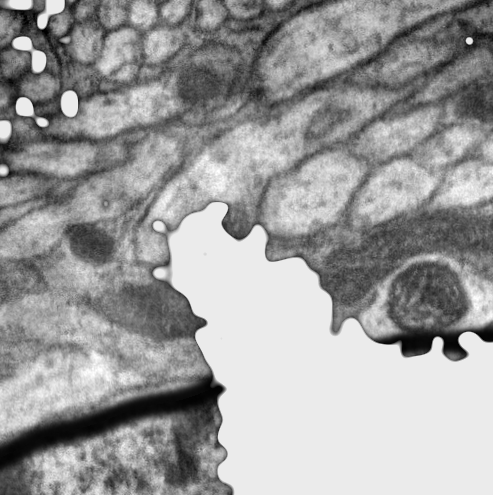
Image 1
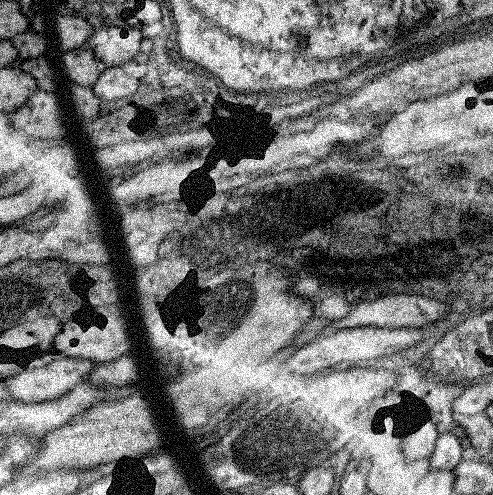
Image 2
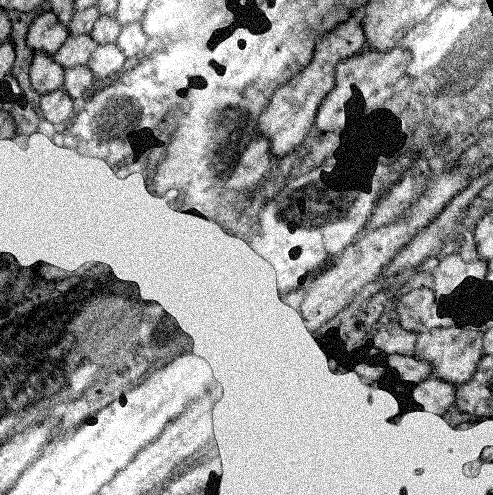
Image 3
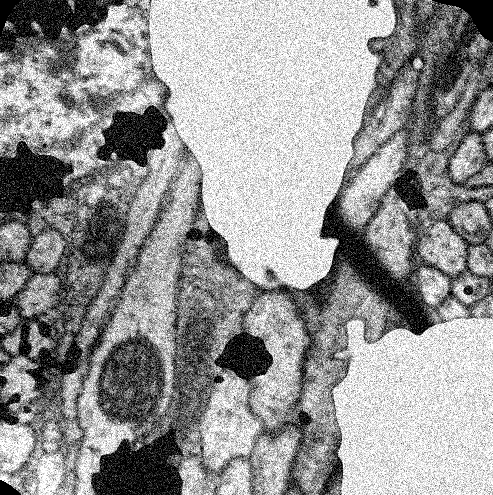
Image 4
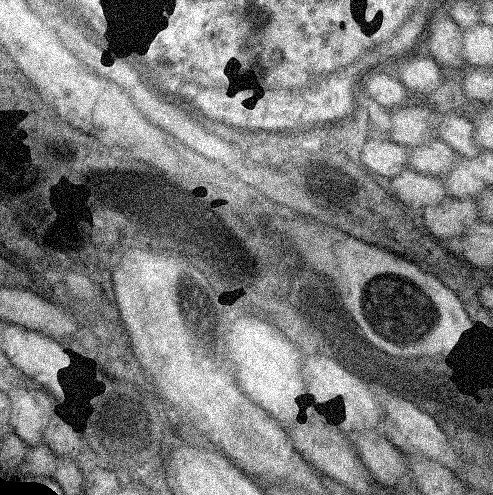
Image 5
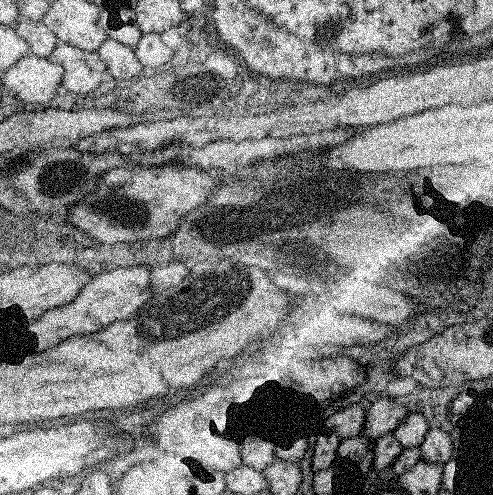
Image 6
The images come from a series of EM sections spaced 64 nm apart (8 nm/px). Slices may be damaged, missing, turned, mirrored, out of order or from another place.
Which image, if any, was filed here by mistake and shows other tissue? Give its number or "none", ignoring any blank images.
none

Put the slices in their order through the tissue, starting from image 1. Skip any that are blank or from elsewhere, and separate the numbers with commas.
1, 5, 4, 2, 6, 3

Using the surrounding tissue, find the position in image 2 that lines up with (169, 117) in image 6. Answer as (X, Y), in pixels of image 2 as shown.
(143, 149)

